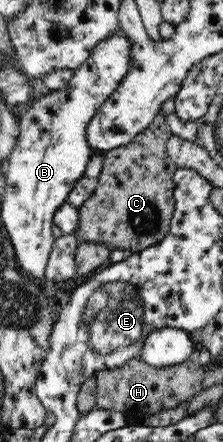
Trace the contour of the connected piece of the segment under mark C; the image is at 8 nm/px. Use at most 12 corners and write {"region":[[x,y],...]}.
{"region":[[159,112],[99,153],[78,242],[134,254],[165,238],[177,165]]}

